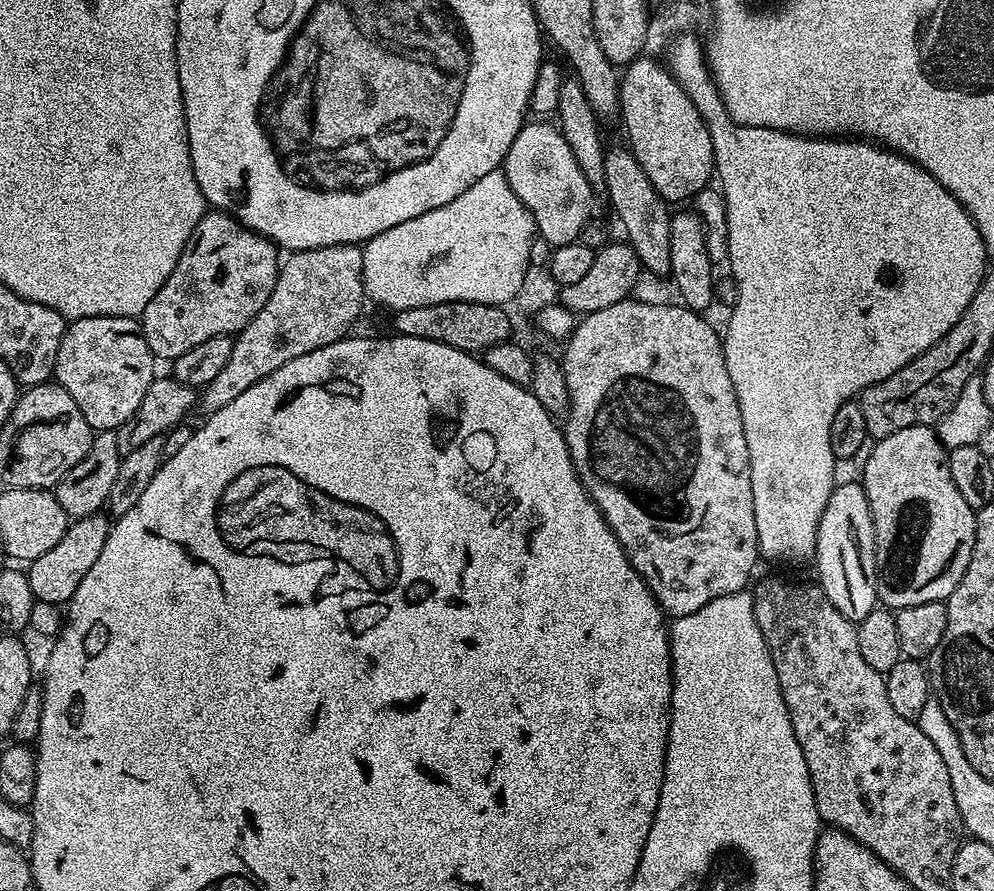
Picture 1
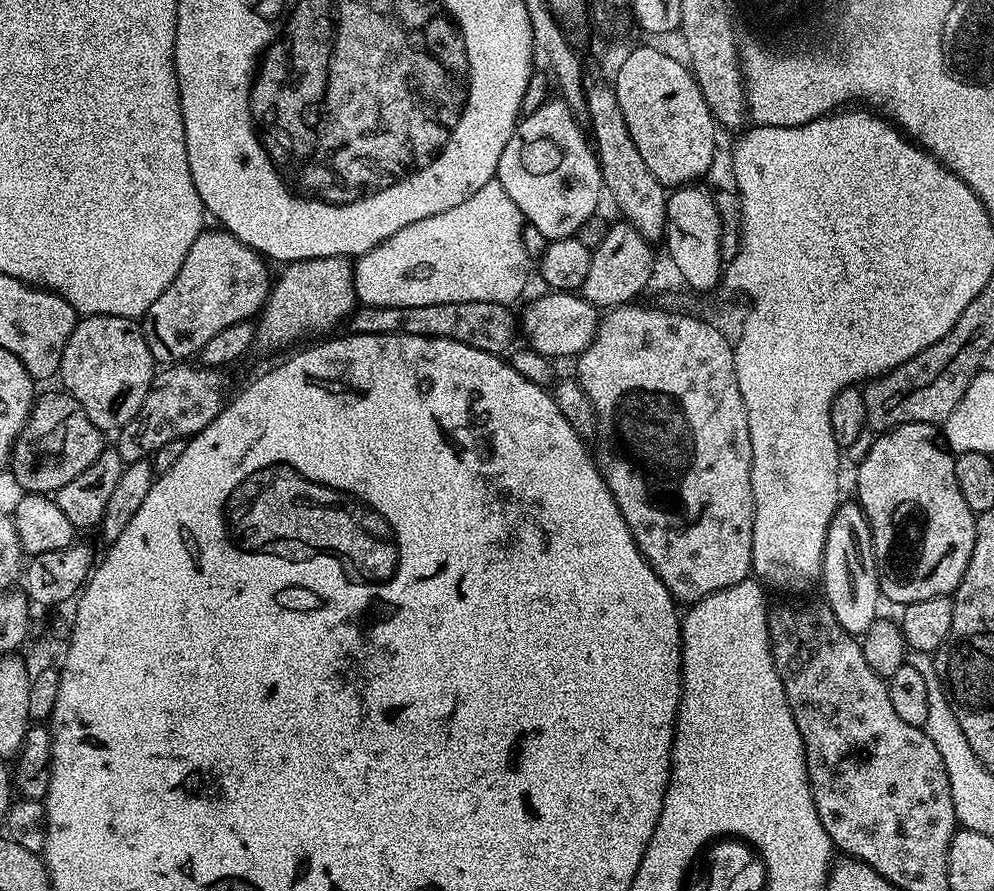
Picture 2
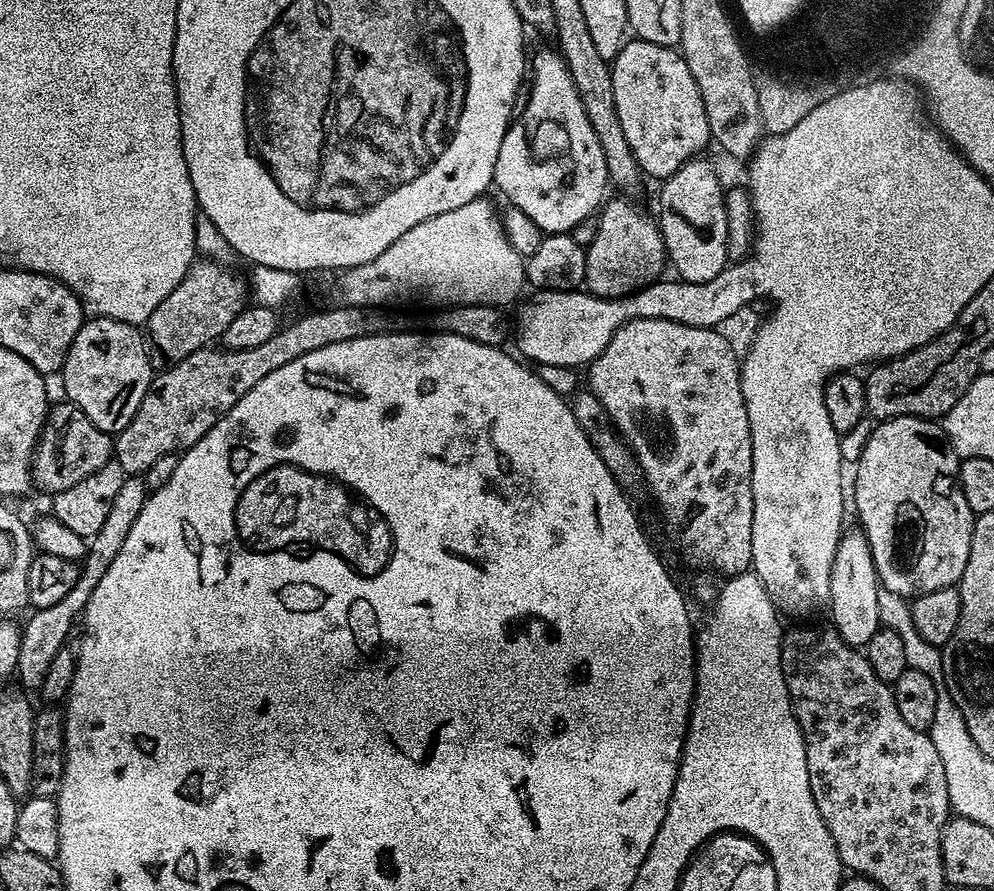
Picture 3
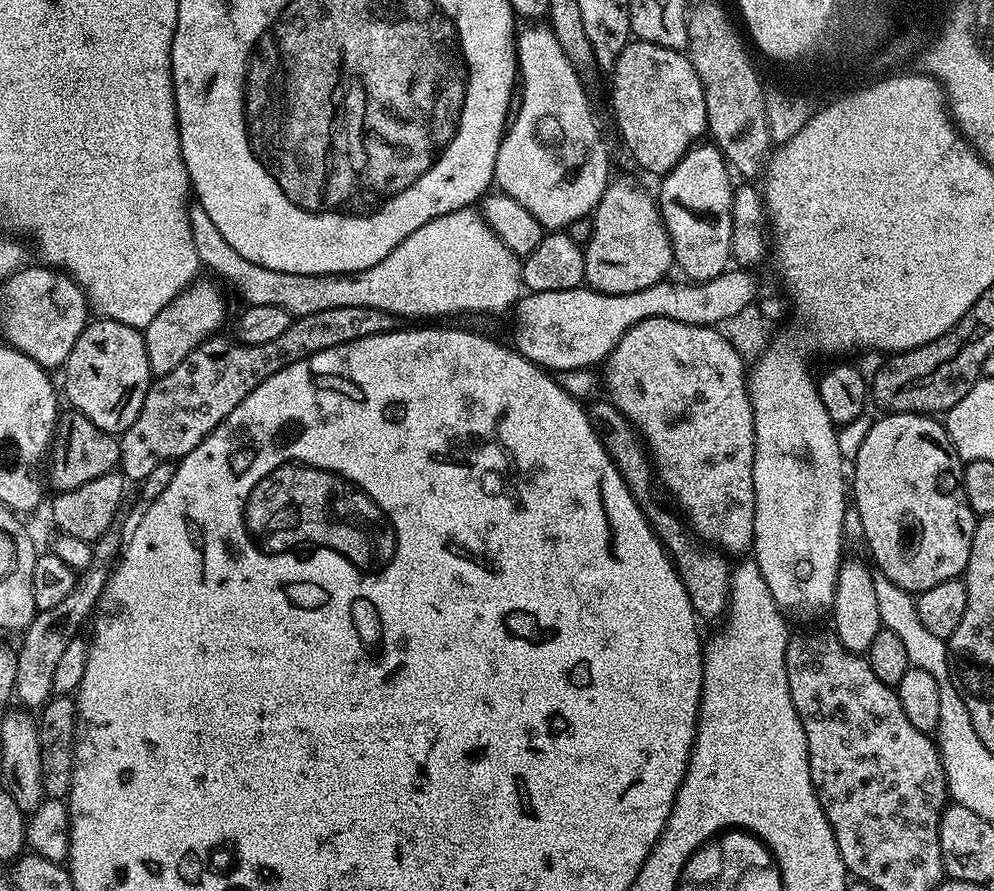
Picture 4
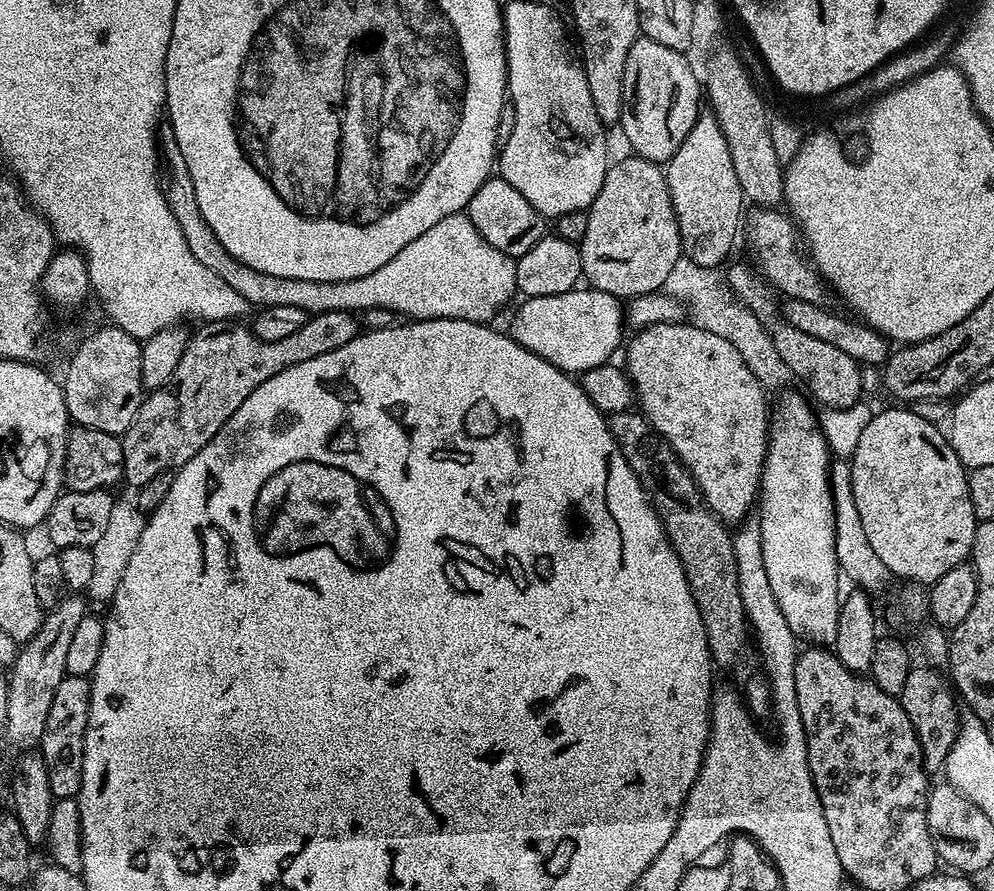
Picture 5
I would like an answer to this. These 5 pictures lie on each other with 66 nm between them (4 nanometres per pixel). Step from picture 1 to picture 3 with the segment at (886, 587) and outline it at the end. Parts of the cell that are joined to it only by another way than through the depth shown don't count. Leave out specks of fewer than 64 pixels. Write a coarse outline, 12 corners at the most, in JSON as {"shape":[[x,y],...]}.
{"shape":[[922,416],[873,427],[856,516],[883,587],[959,585],[974,513]]}

